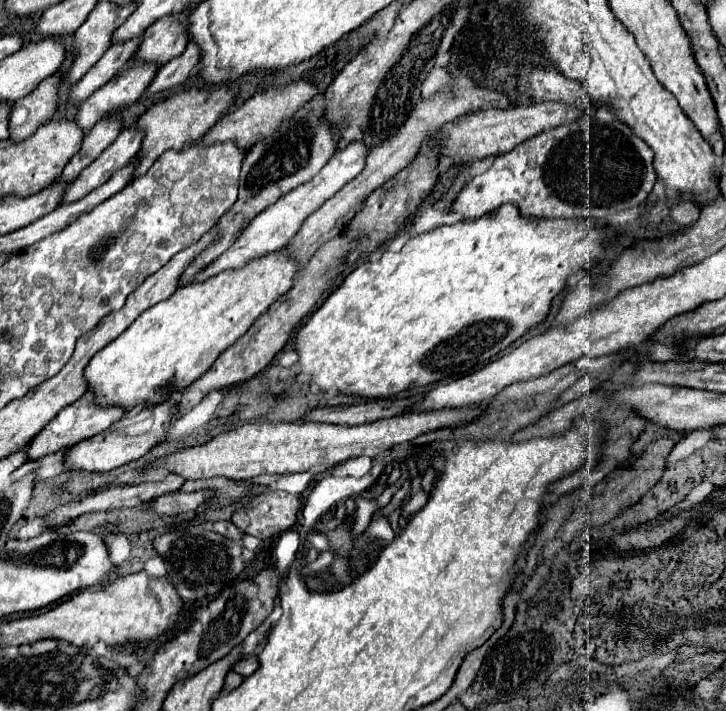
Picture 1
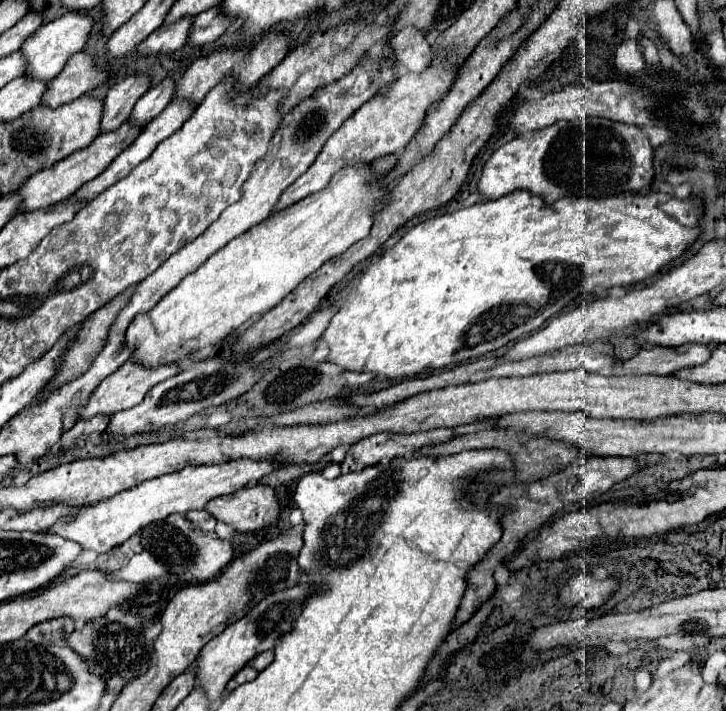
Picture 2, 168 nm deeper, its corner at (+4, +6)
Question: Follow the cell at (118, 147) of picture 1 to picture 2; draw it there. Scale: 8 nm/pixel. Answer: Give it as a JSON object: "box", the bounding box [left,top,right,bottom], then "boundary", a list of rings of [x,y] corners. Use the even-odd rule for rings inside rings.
{"box":[128,78,174,128],"boundary":[[[166,78],[158,86],[150,88],[136,102],[136,106],[132,108],[130,118],[128,118],[128,124],[138,126],[138,128],[144,128],[150,120],[154,120],[170,104],[170,98],[172,98],[172,82],[174,82],[172,78]]]}

